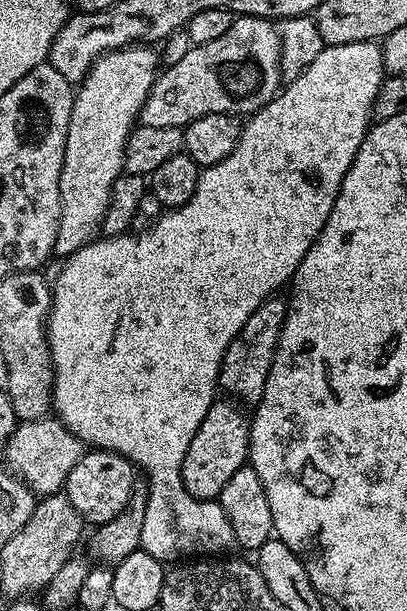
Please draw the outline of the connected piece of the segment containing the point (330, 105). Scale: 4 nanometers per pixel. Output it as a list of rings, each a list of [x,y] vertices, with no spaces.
[[[349,42],[348,44],[328,44],[302,74],[292,79],[286,87],[276,94],[263,108],[246,117],[242,125],[237,146],[221,162],[202,169],[199,181],[193,190],[193,196],[180,208],[164,211],[154,223],[136,231],[136,236],[104,235],[90,244],[81,246],[74,254],[62,261],[63,269],[59,277],[53,280],[53,299],[51,310],[47,313],[47,345],[51,351],[51,367],[55,369],[53,385],[53,412],[57,419],[81,440],[84,445],[104,452],[116,452],[130,460],[136,469],[145,477],[149,490],[149,502],[145,506],[145,522],[141,526],[142,551],[153,554],[153,558],[164,562],[179,562],[184,558],[210,557],[212,554],[223,554],[226,548],[236,547],[233,526],[229,526],[229,518],[225,518],[225,510],[218,499],[198,500],[185,490],[181,470],[185,450],[189,450],[189,442],[193,442],[193,434],[197,434],[197,426],[205,418],[209,406],[217,399],[219,388],[219,371],[223,365],[225,350],[229,350],[229,342],[237,338],[241,326],[249,322],[249,314],[261,306],[261,302],[272,299],[279,287],[286,285],[294,276],[297,266],[301,266],[301,258],[313,246],[317,234],[325,226],[329,214],[333,210],[336,198],[339,197],[341,182],[365,138],[367,129],[373,123],[371,107],[377,98],[377,90],[385,79],[383,50],[378,43]]]

